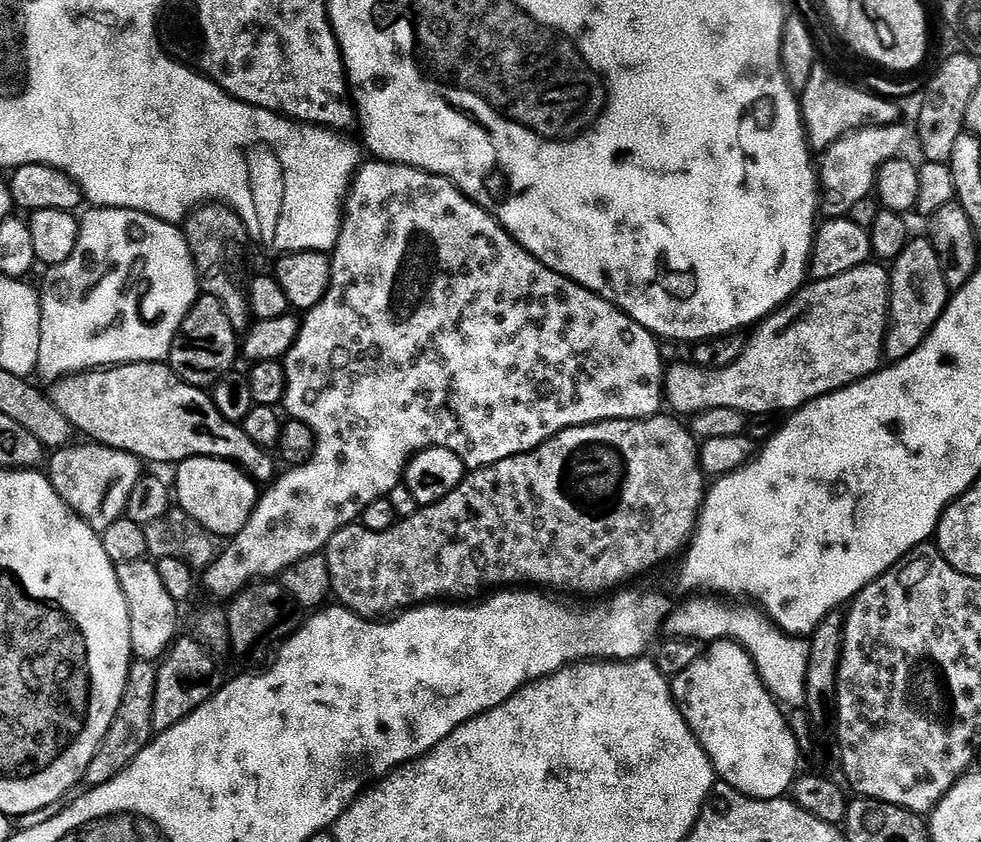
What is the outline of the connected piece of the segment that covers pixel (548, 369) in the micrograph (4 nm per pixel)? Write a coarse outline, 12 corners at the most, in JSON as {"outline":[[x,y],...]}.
{"outline":[[369,159],[282,360],[312,459],[228,602],[416,453],[662,408],[657,337],[445,176]]}

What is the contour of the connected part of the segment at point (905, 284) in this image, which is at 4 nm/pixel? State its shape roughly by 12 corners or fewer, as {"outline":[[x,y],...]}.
{"outline":[[931,240],[891,261],[885,361],[914,354],[948,305]]}

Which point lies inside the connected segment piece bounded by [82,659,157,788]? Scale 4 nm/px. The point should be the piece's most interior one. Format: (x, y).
(131, 731)

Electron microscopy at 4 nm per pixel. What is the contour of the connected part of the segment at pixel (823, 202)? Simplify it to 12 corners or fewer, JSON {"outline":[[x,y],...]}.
{"outline":[[900,126],[850,132],[818,160],[818,208],[844,218],[901,155]]}

